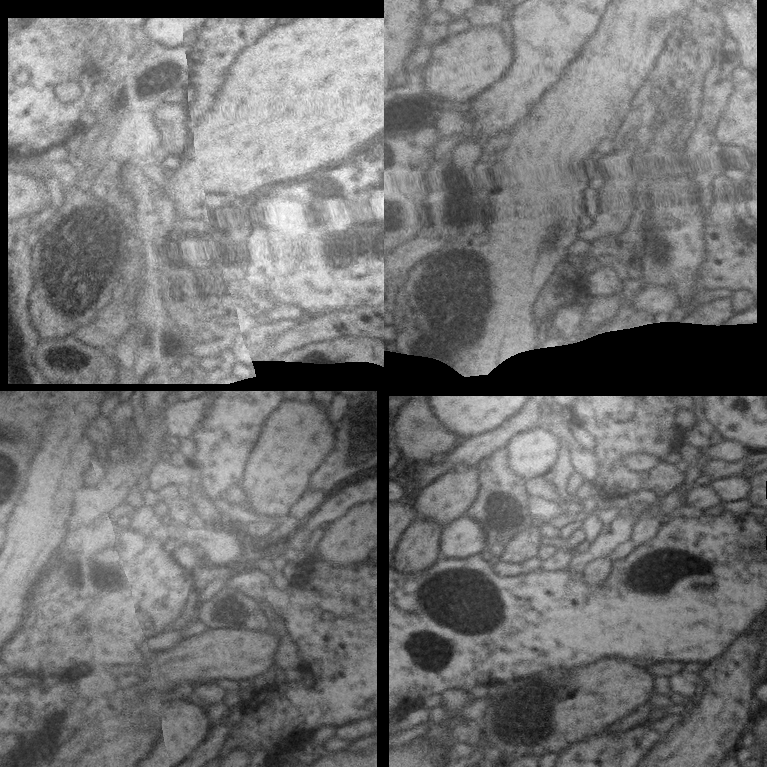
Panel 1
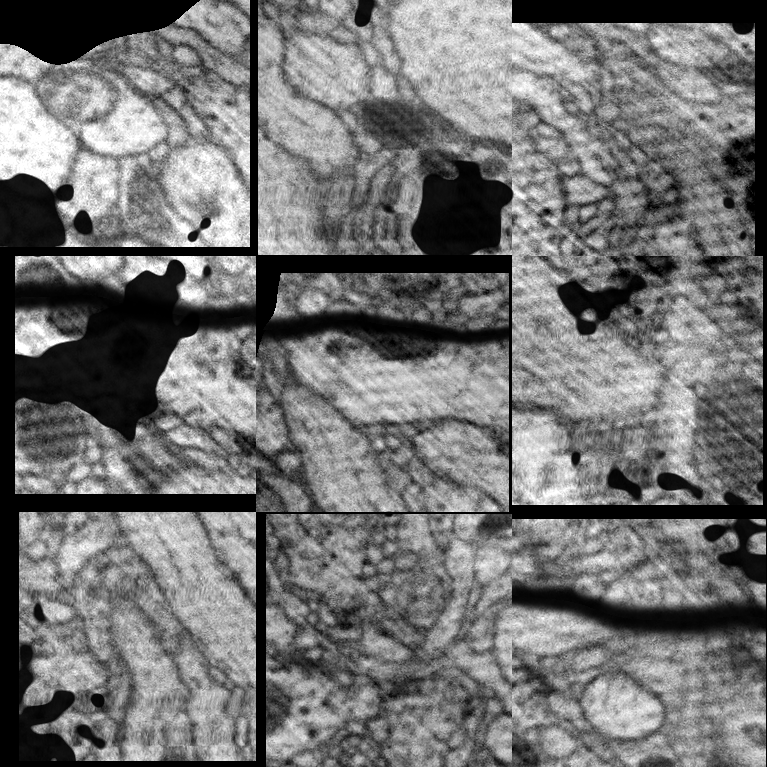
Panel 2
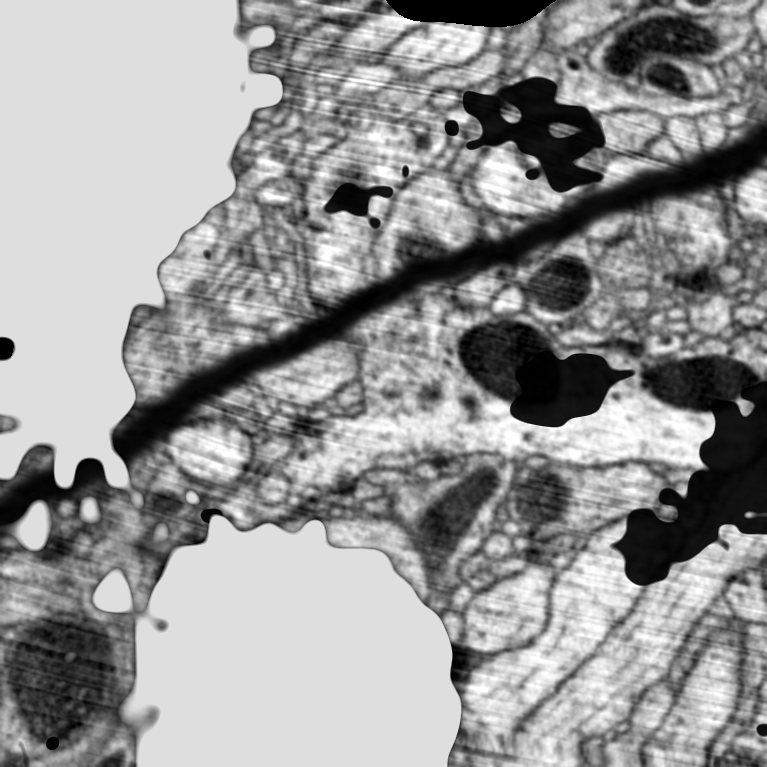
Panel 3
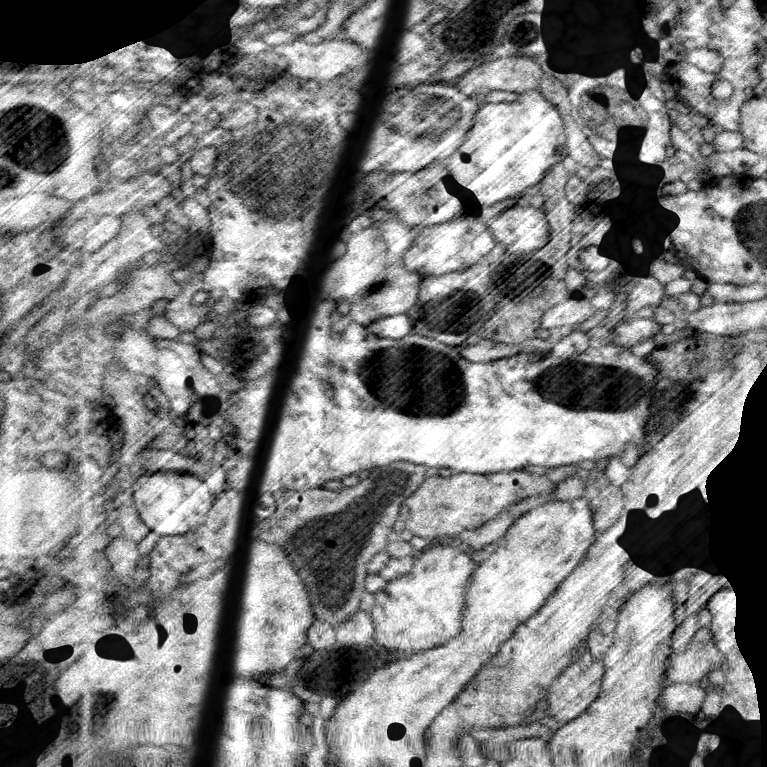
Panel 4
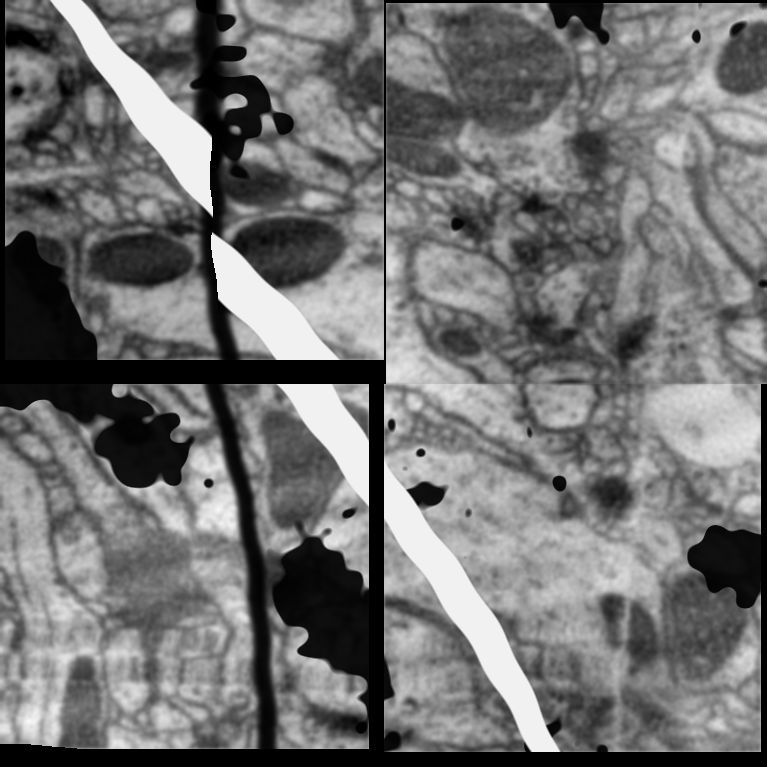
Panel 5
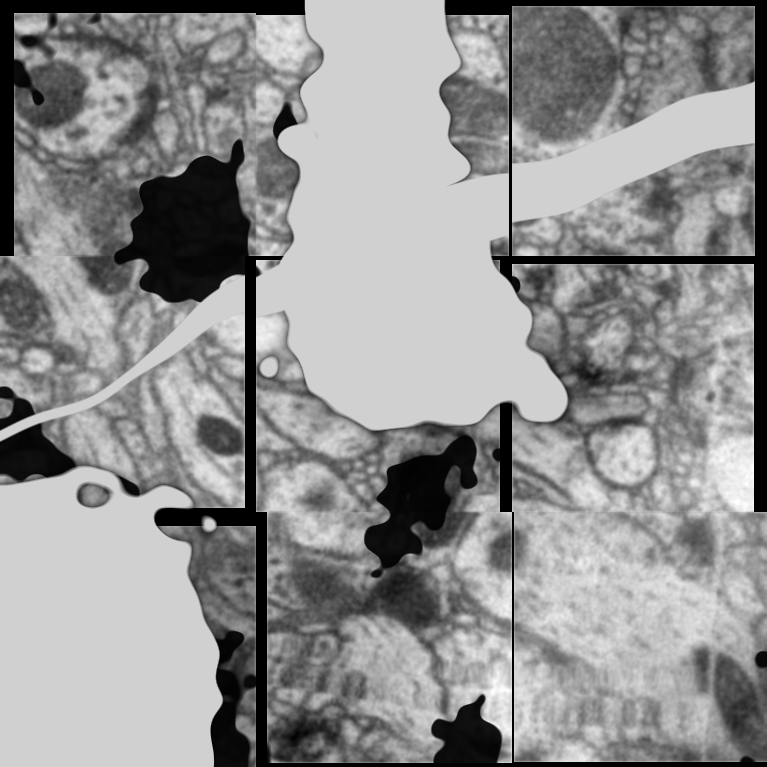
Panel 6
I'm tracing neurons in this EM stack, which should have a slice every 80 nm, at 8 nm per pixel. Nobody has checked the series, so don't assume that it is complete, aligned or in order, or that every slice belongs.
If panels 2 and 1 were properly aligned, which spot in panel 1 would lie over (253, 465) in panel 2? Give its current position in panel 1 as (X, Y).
(301, 758)

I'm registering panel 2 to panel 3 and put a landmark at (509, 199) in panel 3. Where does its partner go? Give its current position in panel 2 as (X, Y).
(120, 142)

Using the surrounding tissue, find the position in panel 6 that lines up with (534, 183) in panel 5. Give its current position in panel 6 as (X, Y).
(597, 228)

